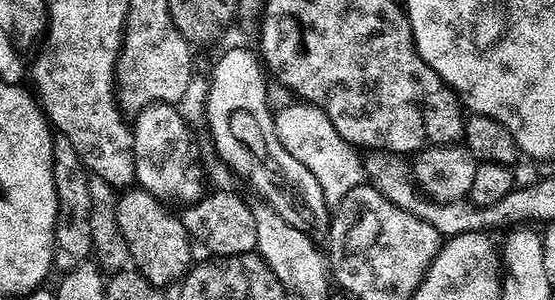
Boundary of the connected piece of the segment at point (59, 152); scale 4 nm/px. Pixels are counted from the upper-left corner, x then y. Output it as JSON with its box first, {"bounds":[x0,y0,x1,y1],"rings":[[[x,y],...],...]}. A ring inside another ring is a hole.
{"bounds":[52,137,94,272],"rings":[[[64,137],[54,139],[54,163],[52,164],[56,196],[58,197],[58,222],[54,225],[54,266],[62,272],[75,270],[91,257],[94,241],[92,240],[92,220],[90,209],[90,178],[82,157],[72,148],[72,144]]]}

